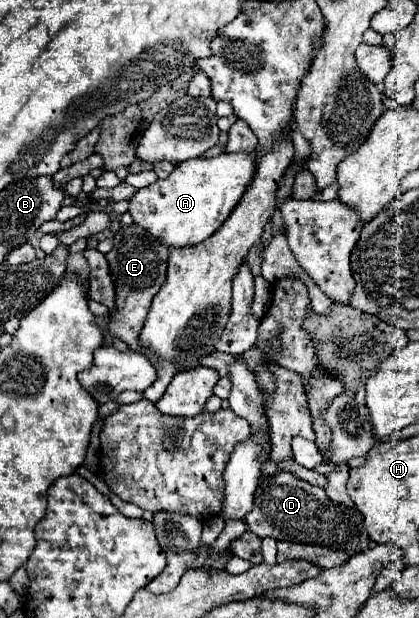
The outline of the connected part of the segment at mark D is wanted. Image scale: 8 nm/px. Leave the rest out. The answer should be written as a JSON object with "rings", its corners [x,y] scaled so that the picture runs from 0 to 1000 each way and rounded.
{"rings":[[[659,765],[621,775],[611,791],[601,830],[587,837],[587,850],[616,869],[649,869],[659,875],[754,879],[797,888],[821,888],[831,898],[850,898],[883,885],[869,840],[854,827],[821,817],[802,817],[783,807],[768,788],[735,785],[697,772],[692,765]]]}

